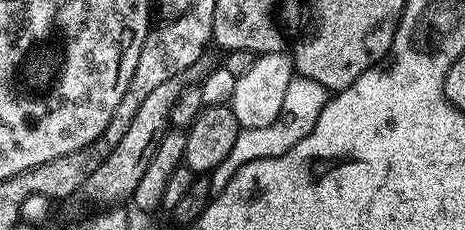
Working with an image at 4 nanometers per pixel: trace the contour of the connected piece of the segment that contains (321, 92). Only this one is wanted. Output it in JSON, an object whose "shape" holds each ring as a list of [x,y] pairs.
{"shape":[[[293,76],[292,82],[286,87],[286,99],[282,99],[282,111],[268,127],[241,129],[238,139],[234,139],[234,147],[230,147],[230,155],[218,163],[218,167],[210,174],[210,184],[213,190],[219,191],[234,179],[234,175],[246,163],[254,163],[258,159],[270,159],[278,155],[286,155],[294,143],[302,143],[310,131],[314,131],[314,123],[318,123],[318,115],[326,107],[330,90],[319,79],[314,77]]]}

